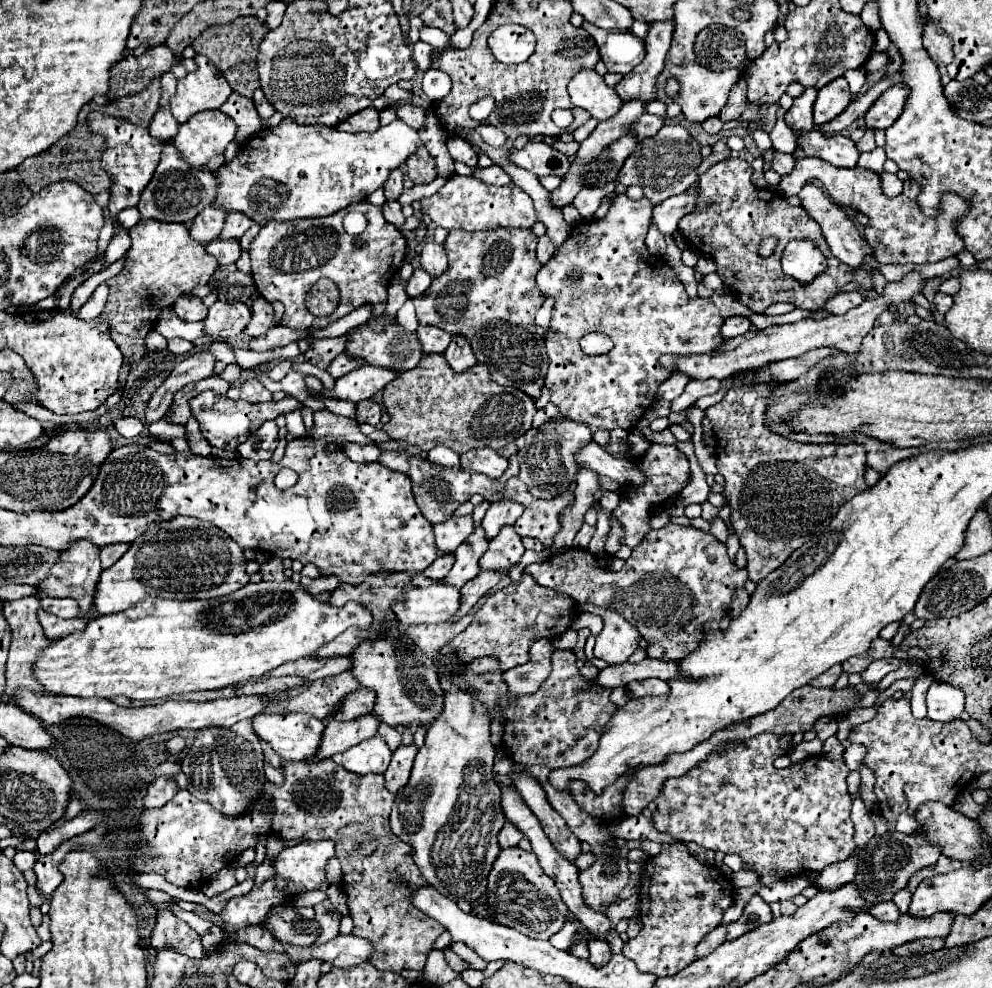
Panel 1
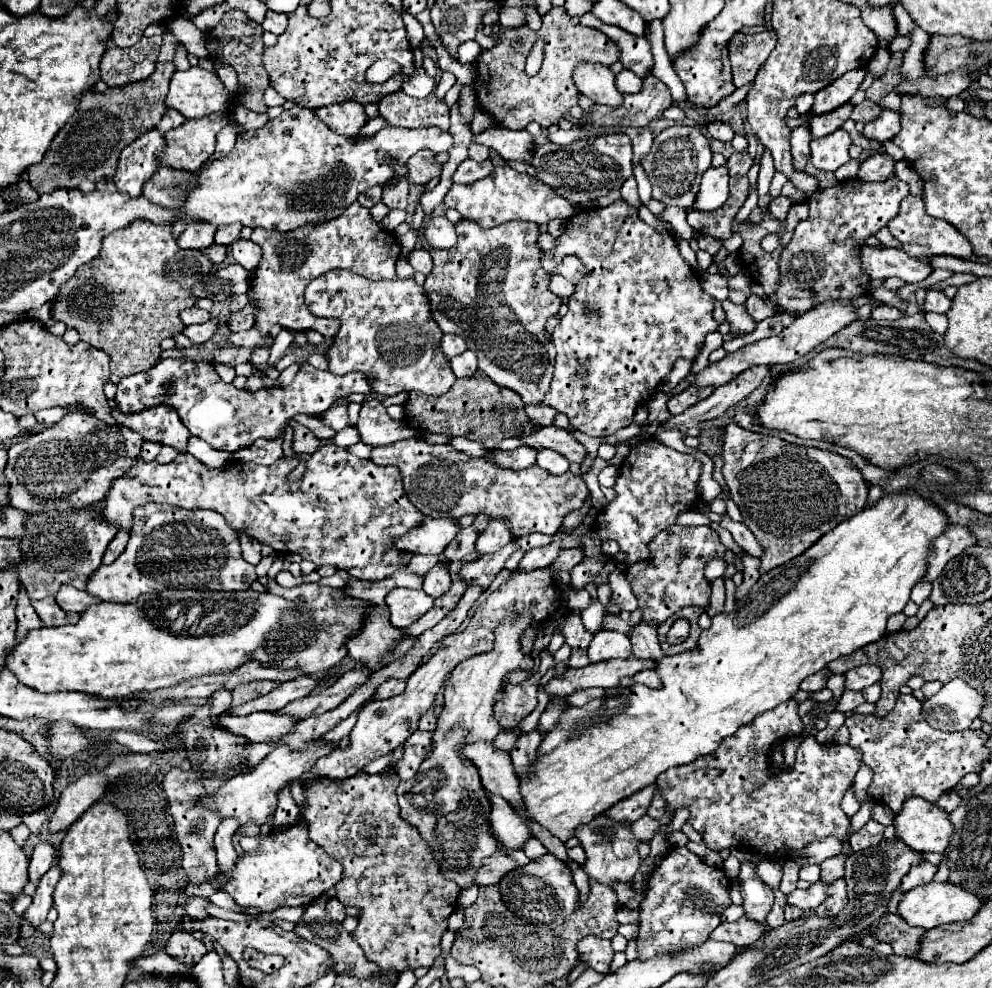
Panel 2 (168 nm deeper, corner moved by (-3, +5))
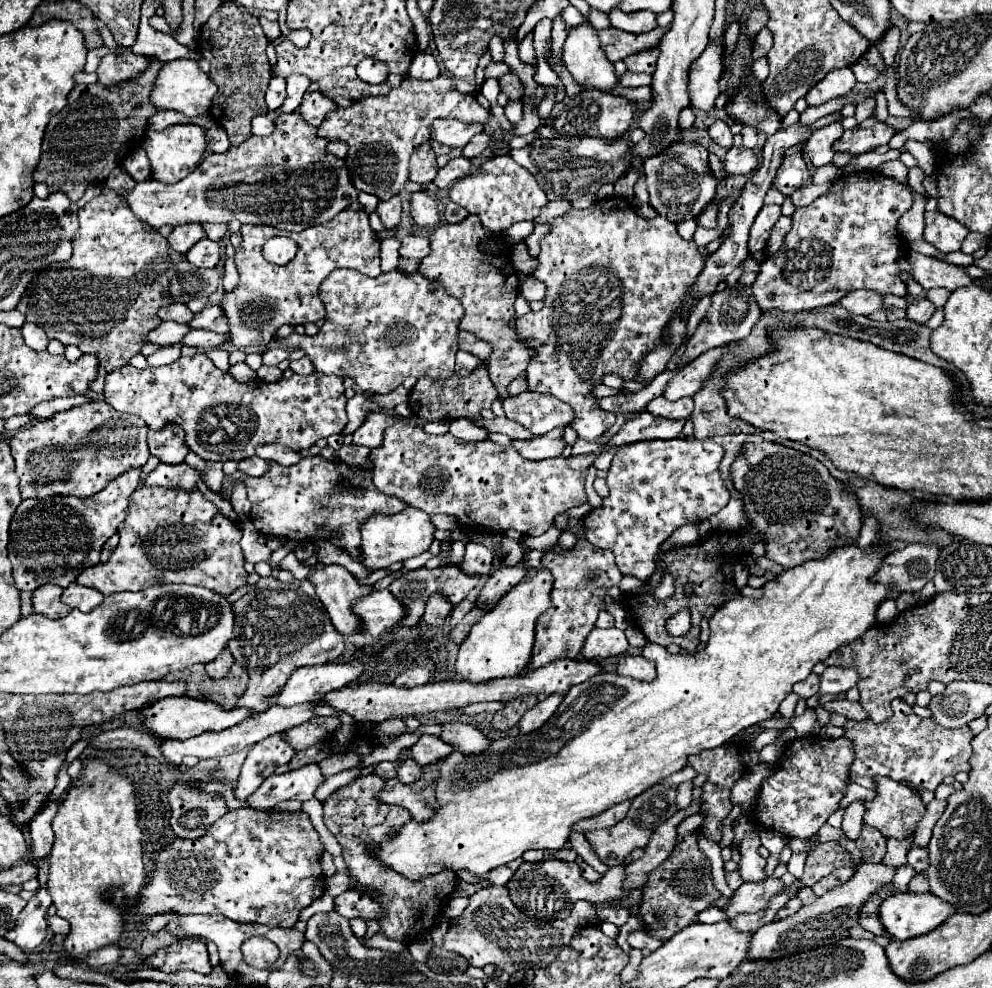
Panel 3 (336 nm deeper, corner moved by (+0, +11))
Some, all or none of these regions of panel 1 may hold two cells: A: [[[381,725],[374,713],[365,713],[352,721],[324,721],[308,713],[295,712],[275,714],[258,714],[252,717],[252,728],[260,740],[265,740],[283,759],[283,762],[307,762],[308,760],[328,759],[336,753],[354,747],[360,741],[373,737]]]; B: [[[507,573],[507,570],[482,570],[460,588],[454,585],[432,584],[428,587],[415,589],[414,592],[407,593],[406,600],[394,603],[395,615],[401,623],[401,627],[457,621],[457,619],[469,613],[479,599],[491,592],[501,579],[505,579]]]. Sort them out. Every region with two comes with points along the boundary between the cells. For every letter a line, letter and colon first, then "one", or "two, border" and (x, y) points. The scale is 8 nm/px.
A: two, border (325, 721), (321, 746), (318, 749), (318, 753), (312, 759)
B: two, border (460, 588), (461, 605), (450, 621)

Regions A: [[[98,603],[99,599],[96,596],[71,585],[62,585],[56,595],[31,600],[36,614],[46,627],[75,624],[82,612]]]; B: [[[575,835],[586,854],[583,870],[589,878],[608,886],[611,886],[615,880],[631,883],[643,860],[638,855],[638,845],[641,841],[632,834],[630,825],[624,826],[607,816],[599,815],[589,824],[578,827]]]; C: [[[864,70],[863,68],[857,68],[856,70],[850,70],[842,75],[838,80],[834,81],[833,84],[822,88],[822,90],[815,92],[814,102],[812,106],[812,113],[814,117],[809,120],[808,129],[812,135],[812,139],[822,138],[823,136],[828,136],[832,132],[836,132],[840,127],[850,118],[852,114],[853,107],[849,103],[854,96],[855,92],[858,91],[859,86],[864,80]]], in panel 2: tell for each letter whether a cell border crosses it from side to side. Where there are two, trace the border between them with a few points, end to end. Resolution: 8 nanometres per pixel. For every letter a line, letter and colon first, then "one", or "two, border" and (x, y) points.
A: two, border (55, 595), (55, 601), (65, 611), (75, 612), (78, 615)
B: one
C: two, border (848, 103), (846, 102), (831, 111), (814, 115)

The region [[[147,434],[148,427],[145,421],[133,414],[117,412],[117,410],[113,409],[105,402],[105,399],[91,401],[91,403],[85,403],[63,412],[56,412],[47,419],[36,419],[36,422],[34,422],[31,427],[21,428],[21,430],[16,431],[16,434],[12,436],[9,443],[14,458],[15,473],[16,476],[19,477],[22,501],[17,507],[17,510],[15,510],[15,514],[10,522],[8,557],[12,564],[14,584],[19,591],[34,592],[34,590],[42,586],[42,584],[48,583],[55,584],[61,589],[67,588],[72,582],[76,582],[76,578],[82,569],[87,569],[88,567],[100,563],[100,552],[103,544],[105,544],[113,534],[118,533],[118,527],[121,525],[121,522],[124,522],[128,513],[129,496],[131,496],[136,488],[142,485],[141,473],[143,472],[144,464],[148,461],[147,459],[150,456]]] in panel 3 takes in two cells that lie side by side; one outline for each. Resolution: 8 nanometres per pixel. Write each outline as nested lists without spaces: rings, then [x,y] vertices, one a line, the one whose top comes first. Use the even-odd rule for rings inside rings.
[[[105,399],[56,412],[47,419],[36,419],[31,427],[16,431],[9,442],[15,473],[19,477],[21,499],[42,499],[57,495],[88,498],[98,494],[120,474],[144,466],[150,456],[147,434],[145,421],[133,414],[117,412]]]
[[[143,466],[120,474],[98,494],[88,498],[48,496],[22,499],[10,522],[8,557],[12,564],[15,586],[19,591],[34,592],[42,584],[67,588],[82,571],[100,563],[103,544],[127,516],[129,496],[142,485]]]

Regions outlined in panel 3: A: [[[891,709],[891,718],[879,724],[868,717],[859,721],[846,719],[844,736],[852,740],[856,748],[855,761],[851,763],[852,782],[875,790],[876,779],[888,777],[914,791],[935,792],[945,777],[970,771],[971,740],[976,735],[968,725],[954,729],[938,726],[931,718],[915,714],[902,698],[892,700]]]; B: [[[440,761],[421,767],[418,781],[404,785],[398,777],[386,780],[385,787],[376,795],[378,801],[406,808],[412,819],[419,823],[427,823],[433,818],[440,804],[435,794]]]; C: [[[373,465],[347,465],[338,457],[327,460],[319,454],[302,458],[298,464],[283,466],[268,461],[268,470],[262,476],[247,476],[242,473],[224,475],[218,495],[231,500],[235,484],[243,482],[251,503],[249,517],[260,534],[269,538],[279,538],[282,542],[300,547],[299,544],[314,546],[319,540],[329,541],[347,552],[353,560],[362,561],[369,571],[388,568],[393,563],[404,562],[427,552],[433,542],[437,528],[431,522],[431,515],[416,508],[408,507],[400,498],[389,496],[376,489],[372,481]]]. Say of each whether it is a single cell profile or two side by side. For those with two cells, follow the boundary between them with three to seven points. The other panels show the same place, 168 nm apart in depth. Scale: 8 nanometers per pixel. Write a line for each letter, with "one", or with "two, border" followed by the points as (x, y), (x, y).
A: one
B: one
C: two, border (407, 508), (391, 515), (376, 514), (360, 527), (359, 550), (363, 556), (362, 561)

